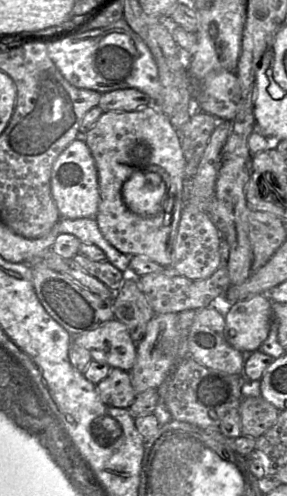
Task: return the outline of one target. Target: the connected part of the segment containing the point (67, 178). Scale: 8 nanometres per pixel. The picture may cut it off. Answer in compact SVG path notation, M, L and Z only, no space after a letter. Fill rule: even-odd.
M72 141L55 160L50 177L51 194L61 218L94 218L100 202L97 168L84 141Z

